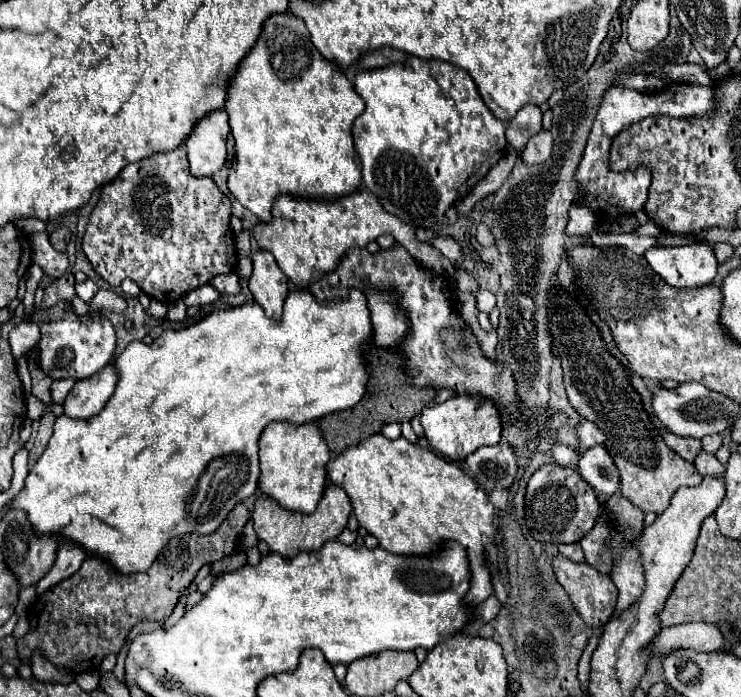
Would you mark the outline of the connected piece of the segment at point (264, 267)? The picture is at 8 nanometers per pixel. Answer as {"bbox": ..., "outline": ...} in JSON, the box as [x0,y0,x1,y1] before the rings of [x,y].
{"bbox":[249,248,289,318],"outline":[[[257,248],[253,254],[253,274],[249,278],[249,290],[253,298],[263,306],[271,318],[281,318],[283,302],[289,292],[289,280],[277,266],[269,250]]]}

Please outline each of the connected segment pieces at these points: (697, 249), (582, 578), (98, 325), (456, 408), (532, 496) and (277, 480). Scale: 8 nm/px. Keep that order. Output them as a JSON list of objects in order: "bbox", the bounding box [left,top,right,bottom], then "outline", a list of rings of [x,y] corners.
[{"bbox":[645,242,717,288],"outline":[[[695,242],[685,246],[655,246],[645,252],[649,266],[677,288],[697,288],[713,282],[717,258],[711,244]]]},{"bbox":[553,556,617,630],"outline":[[[557,556],[553,560],[553,570],[555,570],[559,584],[565,588],[565,592],[573,600],[573,608],[585,620],[585,624],[591,626],[593,630],[603,628],[607,620],[613,616],[615,602],[617,602],[617,586],[611,582],[611,576],[595,570],[589,564],[575,564],[563,556]]]},{"bbox":[39,306,115,380],"outline":[[[67,306],[65,316],[59,320],[43,320],[39,324],[39,366],[53,380],[59,378],[87,378],[103,370],[115,356],[115,330],[113,324],[99,312],[89,314],[89,322],[81,322],[73,306]]]},{"bbox":[421,396,501,462],"outline":[[[453,396],[441,404],[429,406],[421,412],[421,424],[431,448],[445,458],[457,462],[481,446],[495,446],[501,438],[501,416],[497,406],[479,396]]]},{"bbox":[525,464,601,544],"outline":[[[545,464],[541,466],[527,484],[525,494],[525,518],[527,526],[539,542],[551,544],[573,544],[579,542],[597,522],[601,512],[597,492],[579,474],[577,468]]]},{"bbox":[259,422,331,512],"outline":[[[271,422],[259,440],[261,446],[261,476],[259,490],[275,498],[283,508],[313,512],[323,496],[327,484],[327,462],[331,452],[323,440],[323,434],[315,422],[291,424]]]}]

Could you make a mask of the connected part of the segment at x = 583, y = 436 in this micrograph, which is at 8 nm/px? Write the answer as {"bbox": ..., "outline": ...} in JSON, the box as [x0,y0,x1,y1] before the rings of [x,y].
{"bbox":[575,420,603,448],"outline":[[[581,420],[575,426],[575,434],[579,438],[579,446],[581,448],[591,448],[595,444],[603,444],[603,432],[599,432],[599,428],[595,428],[595,424]]]}

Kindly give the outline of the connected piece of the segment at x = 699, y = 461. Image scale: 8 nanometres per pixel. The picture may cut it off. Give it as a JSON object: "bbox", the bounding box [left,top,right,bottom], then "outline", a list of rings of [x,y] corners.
{"bbox":[693,452,725,476],"outline":[[[701,452],[693,464],[703,476],[723,476],[725,472],[725,466],[719,464],[719,460],[715,460],[713,454],[707,454],[707,452]]]}

